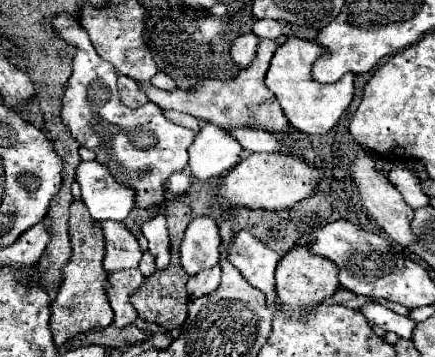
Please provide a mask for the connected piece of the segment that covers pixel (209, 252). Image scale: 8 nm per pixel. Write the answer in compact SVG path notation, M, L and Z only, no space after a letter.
M197 218L185 230L181 242L181 266L189 276L213 268L219 262L221 236L213 218Z

